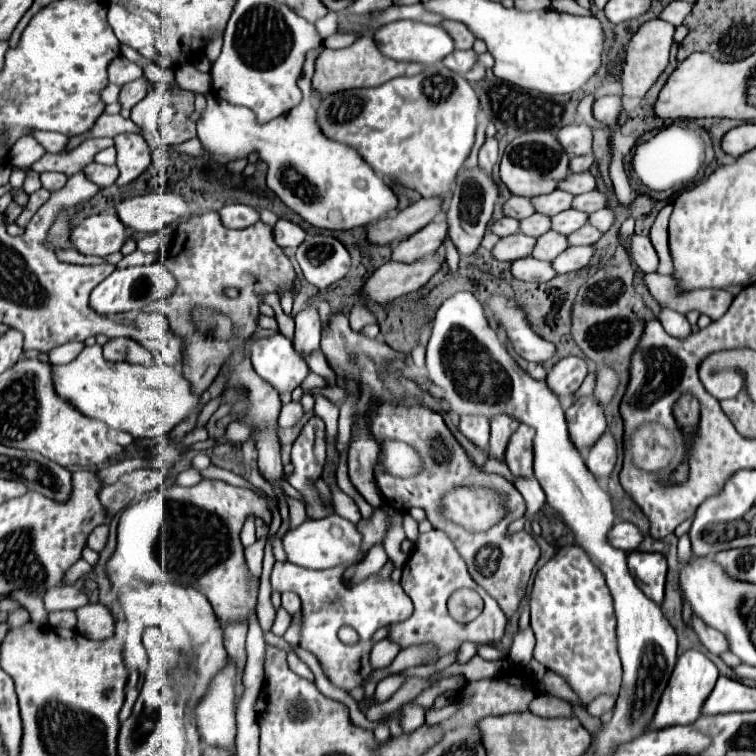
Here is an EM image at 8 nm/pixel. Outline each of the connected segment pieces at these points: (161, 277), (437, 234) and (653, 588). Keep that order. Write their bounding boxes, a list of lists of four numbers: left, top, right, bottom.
[[91,262,175,314],[391,220,447,264],[627,552,667,604]]

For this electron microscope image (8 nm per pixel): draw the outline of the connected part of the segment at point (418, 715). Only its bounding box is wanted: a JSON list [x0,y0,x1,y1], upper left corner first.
[399,702,425,734]

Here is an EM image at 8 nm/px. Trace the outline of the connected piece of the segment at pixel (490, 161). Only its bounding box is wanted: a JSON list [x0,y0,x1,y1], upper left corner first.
[479,138,497,174]

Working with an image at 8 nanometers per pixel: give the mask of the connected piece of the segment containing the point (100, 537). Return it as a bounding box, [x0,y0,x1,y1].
[87,524,109,553]

